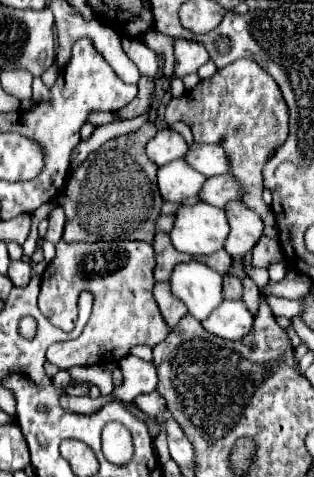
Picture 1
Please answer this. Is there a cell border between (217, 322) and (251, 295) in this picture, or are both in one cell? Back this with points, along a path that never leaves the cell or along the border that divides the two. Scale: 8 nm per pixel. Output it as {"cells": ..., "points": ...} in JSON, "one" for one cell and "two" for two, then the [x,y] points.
{"cells":"two","points":[[243,300],[246,304],[246,307],[248,308],[248,311],[250,311],[250,313],[253,316],[255,316]]}

